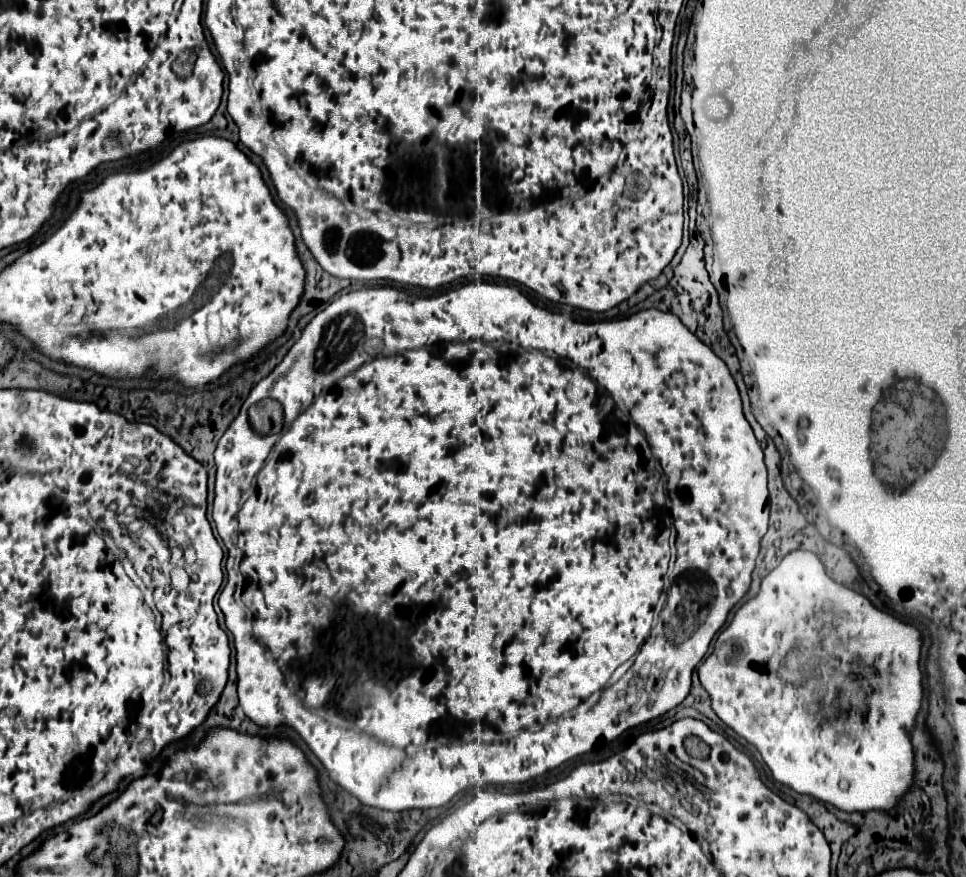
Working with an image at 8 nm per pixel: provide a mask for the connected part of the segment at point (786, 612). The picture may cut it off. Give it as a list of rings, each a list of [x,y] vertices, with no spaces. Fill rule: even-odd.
[[[806,550],[790,552],[762,580],[758,596],[752,598],[750,602],[746,602],[742,608],[744,610],[736,612],[730,628],[726,628],[718,636],[720,642],[724,642],[724,640],[728,642],[726,644],[728,648],[726,650],[714,650],[698,670],[700,682],[702,682],[704,690],[710,694],[712,710],[716,712],[716,716],[726,726],[730,726],[736,734],[740,734],[750,744],[754,744],[758,748],[758,752],[762,754],[766,766],[772,770],[772,776],[778,782],[794,788],[796,792],[810,794],[810,796],[814,796],[818,800],[830,802],[838,810],[844,810],[844,812],[892,810],[900,802],[900,796],[904,796],[906,790],[910,788],[910,782],[914,780],[914,750],[912,750],[908,732],[914,726],[914,716],[918,714],[920,700],[922,700],[922,674],[920,674],[920,668],[918,668],[920,646],[922,646],[920,632],[914,626],[904,624],[898,618],[874,608],[862,594],[856,594],[854,590],[832,582],[828,578],[824,565],[818,560],[818,556],[814,552],[806,552]],[[858,693],[864,693],[862,700],[866,709],[863,711],[859,710],[853,703],[851,703],[850,708],[851,695],[858,695]]]

